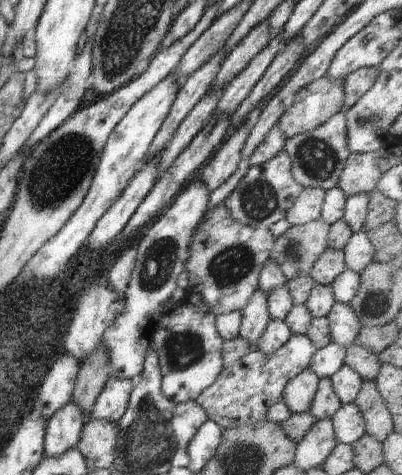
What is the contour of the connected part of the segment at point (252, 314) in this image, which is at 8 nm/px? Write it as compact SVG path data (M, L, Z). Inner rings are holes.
M257 288L247 302L247 306L240 310L243 318L239 334L241 338L245 338L249 342L251 347L255 347L257 340L261 338L261 334L265 332L265 328L271 319L267 297L268 295L261 288Z

